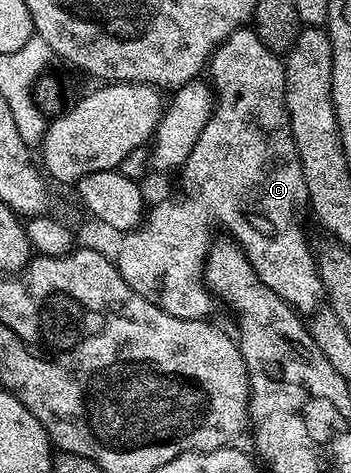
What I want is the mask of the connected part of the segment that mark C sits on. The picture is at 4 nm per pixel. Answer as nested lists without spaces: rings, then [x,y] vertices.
[[[252,27],[236,28],[223,43],[217,46],[212,56],[209,57],[207,76],[208,72],[210,76],[208,79],[215,89],[213,117],[207,122],[207,126],[203,126],[203,134],[199,134],[199,142],[195,142],[195,150],[191,150],[185,167],[180,169],[179,177],[181,176],[181,184],[185,187],[185,193],[182,196],[175,197],[174,200],[161,200],[153,209],[150,207],[143,223],[134,228],[133,231],[124,233],[120,237],[121,245],[117,248],[117,256],[115,255],[115,263],[119,274],[125,279],[127,286],[131,286],[131,290],[135,290],[135,294],[147,298],[152,304],[159,306],[167,314],[175,314],[175,318],[187,318],[188,320],[206,319],[210,315],[208,312],[212,310],[213,304],[215,305],[215,297],[205,284],[205,256],[209,253],[209,245],[211,243],[209,212],[221,212],[221,224],[225,227],[222,229],[228,235],[234,237],[237,243],[244,248],[251,266],[257,271],[259,278],[264,284],[271,290],[275,290],[275,294],[279,294],[279,298],[286,300],[290,306],[297,309],[298,313],[316,313],[323,304],[323,289],[321,286],[321,275],[317,272],[317,258],[314,249],[311,244],[309,248],[309,240],[305,237],[304,230],[301,229],[301,208],[302,212],[308,209],[309,195],[307,194],[307,182],[303,178],[303,166],[299,162],[299,150],[295,146],[295,138],[293,137],[291,122],[287,114],[287,106],[285,105],[285,65],[282,57],[278,53],[271,51],[267,46],[263,46],[263,42],[258,38]]]

